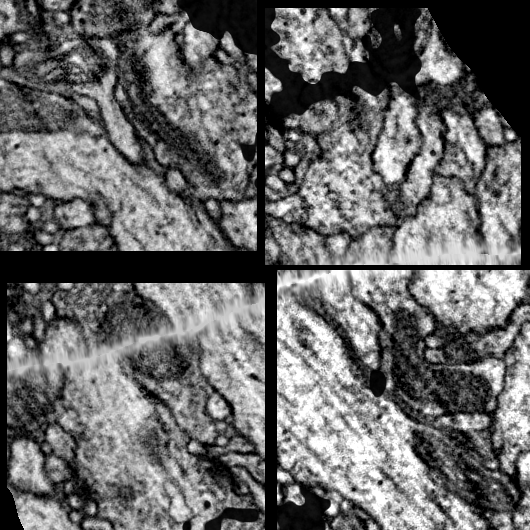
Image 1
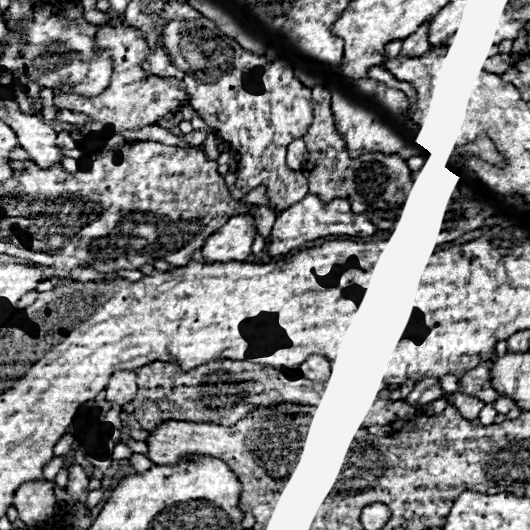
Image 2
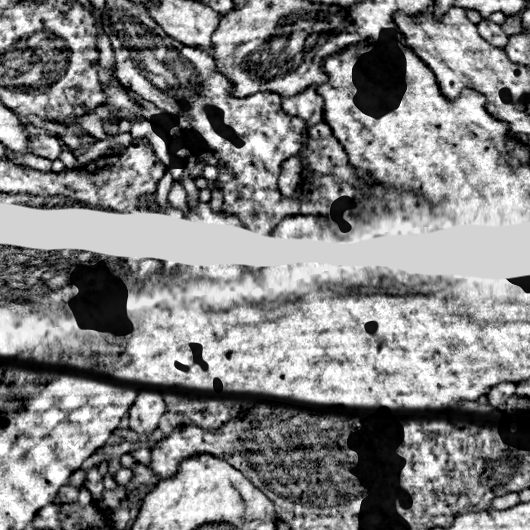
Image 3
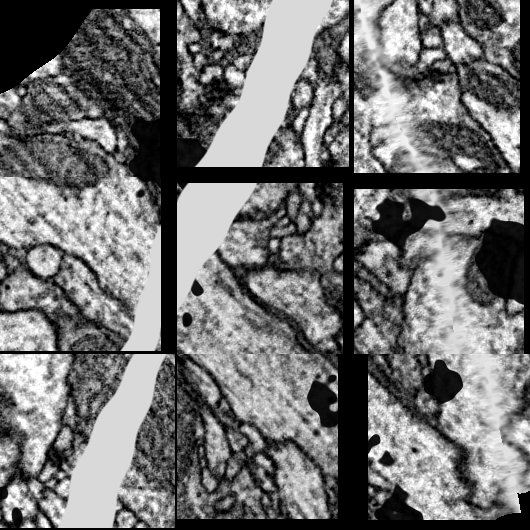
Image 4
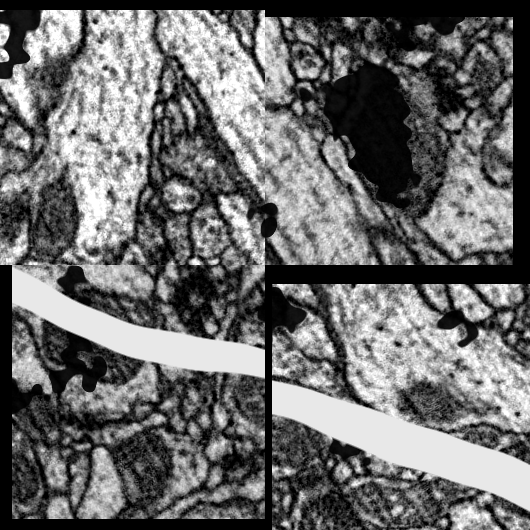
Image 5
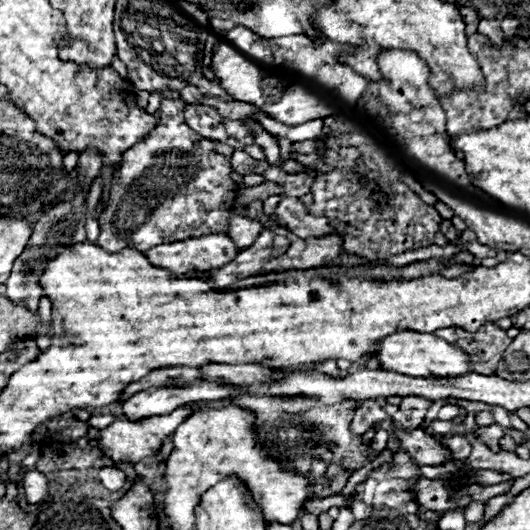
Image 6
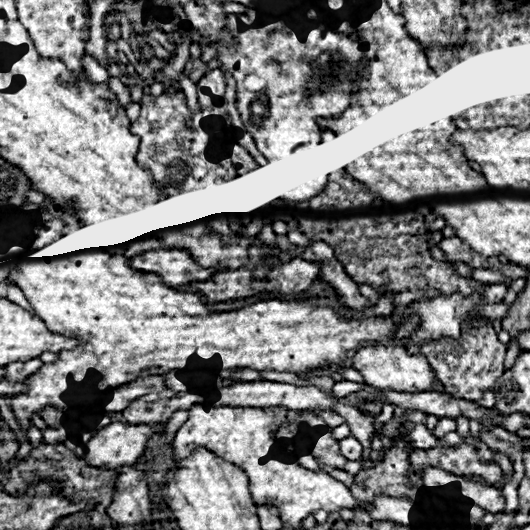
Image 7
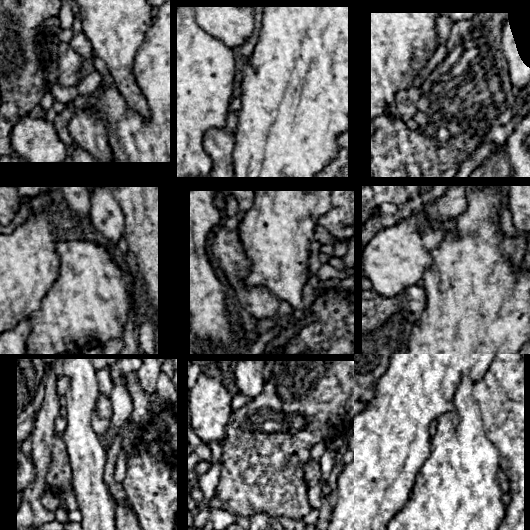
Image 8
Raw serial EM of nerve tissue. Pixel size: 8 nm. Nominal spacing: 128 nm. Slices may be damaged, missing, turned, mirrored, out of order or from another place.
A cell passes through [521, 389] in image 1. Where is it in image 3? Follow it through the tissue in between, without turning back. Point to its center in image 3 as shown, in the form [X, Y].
[452, 49]

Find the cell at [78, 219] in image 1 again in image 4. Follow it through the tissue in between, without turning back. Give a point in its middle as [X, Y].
[43, 262]

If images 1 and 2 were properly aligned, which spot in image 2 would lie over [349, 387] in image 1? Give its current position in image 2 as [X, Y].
[432, 268]

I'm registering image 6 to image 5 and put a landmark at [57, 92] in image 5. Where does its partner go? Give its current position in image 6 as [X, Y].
[497, 177]

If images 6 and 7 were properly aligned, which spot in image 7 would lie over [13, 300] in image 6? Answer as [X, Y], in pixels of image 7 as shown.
[10, 306]

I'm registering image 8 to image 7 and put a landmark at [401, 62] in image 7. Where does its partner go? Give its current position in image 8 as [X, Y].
[503, 352]

